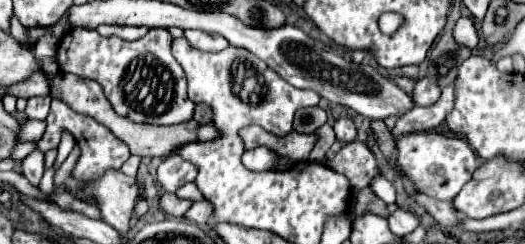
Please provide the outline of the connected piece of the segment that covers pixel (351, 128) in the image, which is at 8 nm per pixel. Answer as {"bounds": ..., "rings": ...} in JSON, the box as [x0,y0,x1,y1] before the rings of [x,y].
{"bounds":[333,118,357,142],"rings":[[[337,118],[335,124],[333,124],[333,130],[335,130],[335,136],[339,142],[353,142],[355,136],[357,136],[357,128],[353,124],[351,118]]]}

